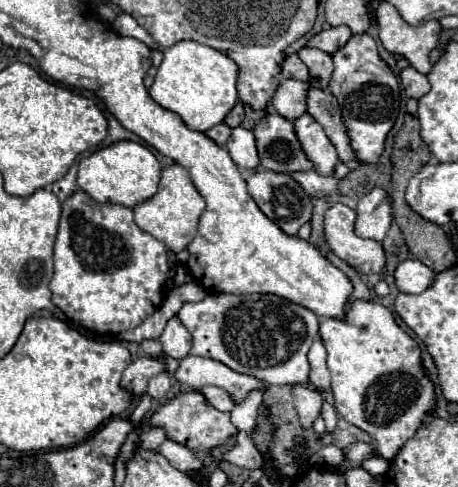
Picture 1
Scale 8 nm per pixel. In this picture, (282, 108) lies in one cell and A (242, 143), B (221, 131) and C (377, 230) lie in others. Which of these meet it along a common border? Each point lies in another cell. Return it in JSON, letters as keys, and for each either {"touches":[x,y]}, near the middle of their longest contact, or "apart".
{"A":"apart","B":"apart","C":"apart"}

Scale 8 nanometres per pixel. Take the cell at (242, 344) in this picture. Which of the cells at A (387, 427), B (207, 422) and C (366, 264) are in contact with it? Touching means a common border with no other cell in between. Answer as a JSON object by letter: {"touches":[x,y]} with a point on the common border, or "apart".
{"A":{"touches":[319,327]},"B":"apart","C":"apart"}

